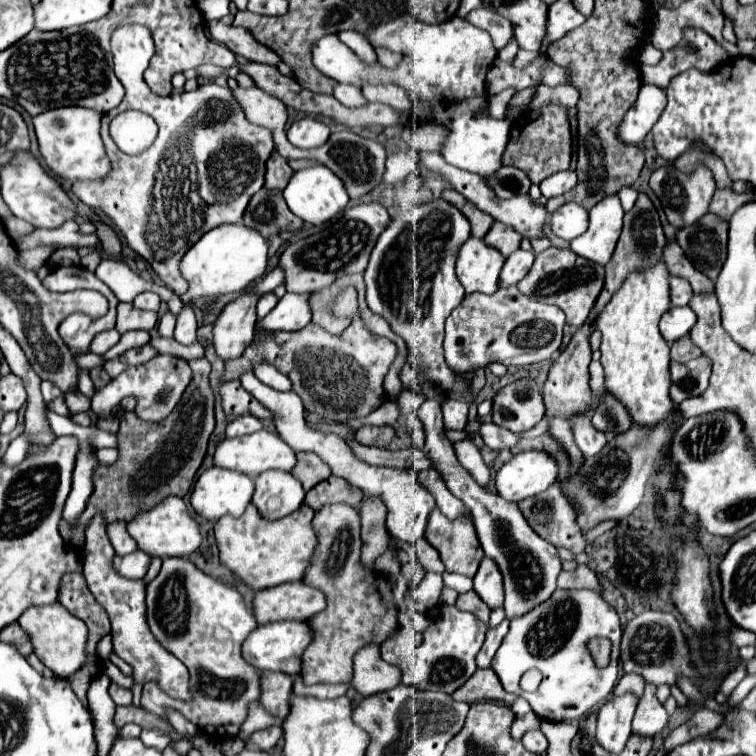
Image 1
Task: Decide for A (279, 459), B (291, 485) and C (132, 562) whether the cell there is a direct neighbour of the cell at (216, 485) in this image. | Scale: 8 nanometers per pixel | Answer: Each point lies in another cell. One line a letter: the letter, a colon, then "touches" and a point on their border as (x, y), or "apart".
A: touches (235, 470)
B: touches (254, 490)
C: apart

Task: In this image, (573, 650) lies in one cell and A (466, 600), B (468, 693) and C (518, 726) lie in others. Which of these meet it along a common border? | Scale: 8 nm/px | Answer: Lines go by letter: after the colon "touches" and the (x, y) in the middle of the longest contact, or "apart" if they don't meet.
A: apart
B: touches (501, 683)
C: touches (536, 714)

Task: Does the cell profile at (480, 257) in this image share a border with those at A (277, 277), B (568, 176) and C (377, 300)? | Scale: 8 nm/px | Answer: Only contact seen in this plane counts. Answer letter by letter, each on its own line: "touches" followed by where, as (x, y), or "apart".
A: apart
B: apart
C: touches (455, 265)

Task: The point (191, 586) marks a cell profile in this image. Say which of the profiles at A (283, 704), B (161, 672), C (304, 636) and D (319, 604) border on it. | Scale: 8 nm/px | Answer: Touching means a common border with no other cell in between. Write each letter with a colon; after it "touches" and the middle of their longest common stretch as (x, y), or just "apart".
A: touches (260, 685)
B: touches (171, 653)
C: touches (243, 656)
D: touches (255, 617)

